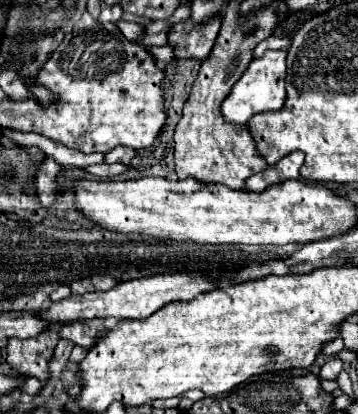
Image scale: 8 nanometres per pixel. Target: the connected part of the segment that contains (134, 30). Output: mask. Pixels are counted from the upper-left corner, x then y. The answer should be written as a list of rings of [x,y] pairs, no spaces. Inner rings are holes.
[[[119,21],[117,25],[119,25],[121,33],[123,33],[129,41],[133,41],[133,43],[137,43],[137,39],[141,39],[141,37],[145,35],[145,27],[143,27],[141,23],[127,23],[127,21]]]

